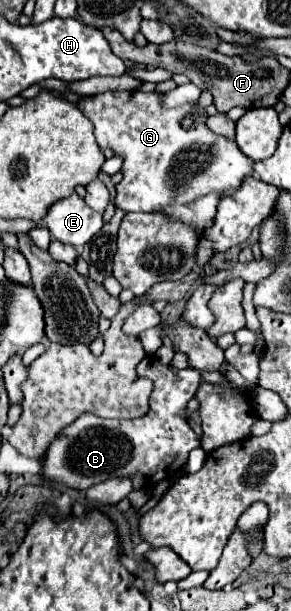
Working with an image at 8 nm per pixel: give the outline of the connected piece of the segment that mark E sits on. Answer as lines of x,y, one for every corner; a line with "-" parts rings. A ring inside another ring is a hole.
76,193
56,201
44,221
56,241
74,247
82,247
102,229
102,215
92,211

